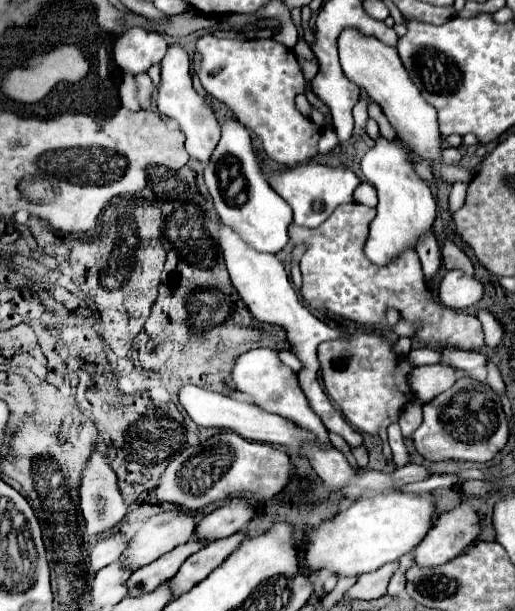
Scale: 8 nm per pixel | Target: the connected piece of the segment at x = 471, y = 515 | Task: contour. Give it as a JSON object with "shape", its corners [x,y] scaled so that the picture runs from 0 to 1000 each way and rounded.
{"shape":[[[911,820],[852,843],[845,863],[802,902],[810,925],[849,928],[887,912],[930,876],[930,843]]]}

